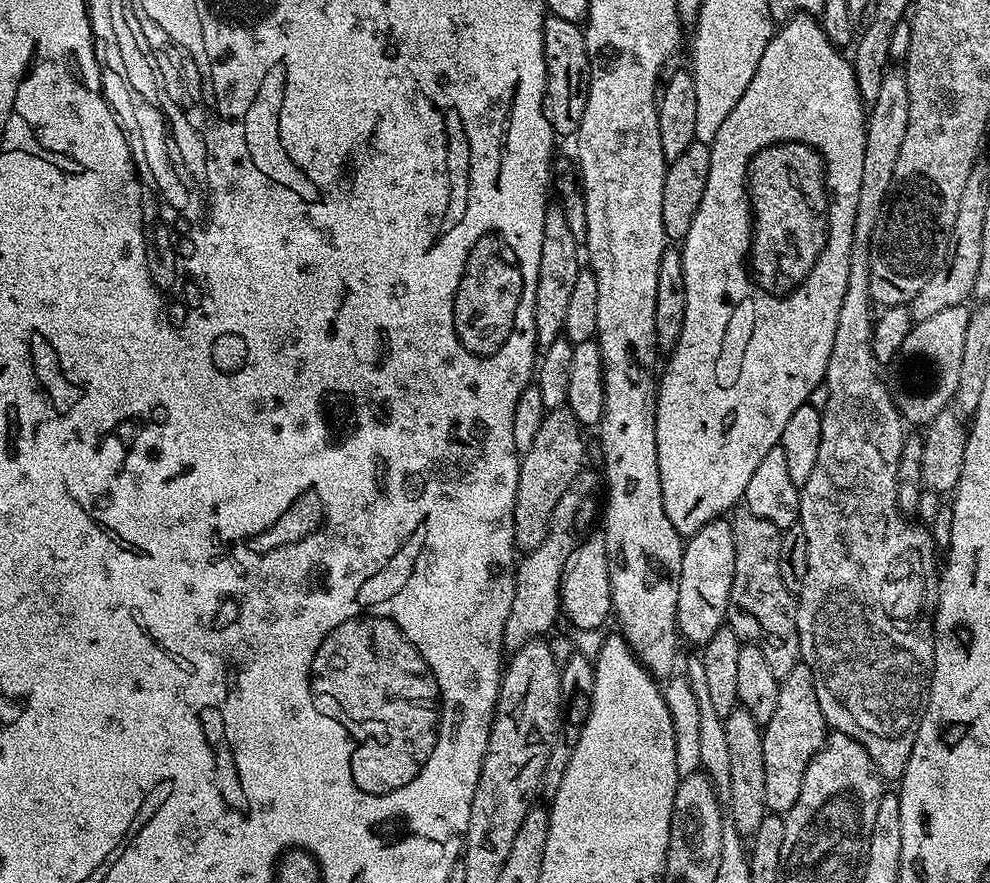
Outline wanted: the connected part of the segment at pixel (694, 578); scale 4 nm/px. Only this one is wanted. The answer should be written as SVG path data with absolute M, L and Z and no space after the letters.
M727 519L711 520L702 530L687 537L682 554L682 574L678 582L678 614L676 626L681 637L690 643L703 646L719 628L725 627L730 602L730 586L734 582L734 534Z

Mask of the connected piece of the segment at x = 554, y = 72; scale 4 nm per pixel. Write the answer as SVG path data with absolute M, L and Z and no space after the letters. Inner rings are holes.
M545 15L542 26L542 50L546 62L544 117L546 122L550 122L557 137L575 137L582 122L582 114L586 114L590 86L590 58L586 50L583 27L574 22L566 22L566 18Z

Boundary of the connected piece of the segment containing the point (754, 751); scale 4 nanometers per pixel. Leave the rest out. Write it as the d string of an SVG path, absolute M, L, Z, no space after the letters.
M737 706L729 716L724 717L726 743L730 745L730 802L726 805L730 819L736 823L741 833L752 834L766 815L766 762L762 759L762 725L754 722L750 710Z

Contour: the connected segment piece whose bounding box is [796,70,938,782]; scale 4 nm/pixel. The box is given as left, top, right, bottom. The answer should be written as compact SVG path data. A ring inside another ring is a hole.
M889 70L886 74L886 78L882 78L882 87L878 93L878 98L874 100L870 109L866 114L866 158L862 160L862 190L860 191L860 197L858 198L858 210L856 211L856 217L854 218L854 238L852 239L852 257L850 258L850 278L848 279L848 289L846 290L846 298L842 302L842 310L838 314L838 330L834 330L834 347L830 350L830 362L828 363L828 375L826 377L826 383L830 390L830 398L826 402L826 406L822 409L822 415L820 421L822 422L822 438L818 442L818 462L814 462L814 471L811 472L810 478L806 478L806 482L800 488L800 518L798 523L802 526L802 530L806 530L806 558L808 559L808 565L806 566L806 578L802 582L802 590L798 593L798 599L796 600L796 625L798 626L798 638L800 639L800 658L801 661L806 665L810 666L810 670L814 674L814 682L816 683L816 689L818 690L818 706L822 706L822 714L826 718L829 729L846 732L849 734L859 733L859 728L862 731L868 732L865 736L859 737L860 745L865 748L870 754L873 762L876 764L876 769L880 772L881 776L884 777L885 781L896 782L899 781L900 777L903 776L906 770L906 762L910 762L910 754L914 750L914 738L916 737L916 731L918 726L922 722L924 717L924 707L928 705L928 687L932 684L932 667L934 666L934 642L932 637L934 635L934 621L936 618L936 598L938 595L938 560L936 564L936 555L938 555L938 549L935 542L932 540L932 533L923 523L917 522L915 519L909 518L903 510L898 506L898 490L896 489L896 475L898 474L898 462L902 458L902 446L904 445L904 437L906 435L906 424L902 419L899 410L896 408L896 403L892 400L892 394L887 383L884 384L880 381L880 376L876 371L877 362L872 353L872 325L874 323L874 301L870 294L870 270L868 269L868 242L871 240L872 235L878 231L878 225L882 220L882 209L888 203L888 191L890 190L890 182L894 178L894 166L898 166L898 153L902 151L902 142L906 139L906 122L910 122L910 90L906 86L906 78L904 77L903 71L900 70Z

